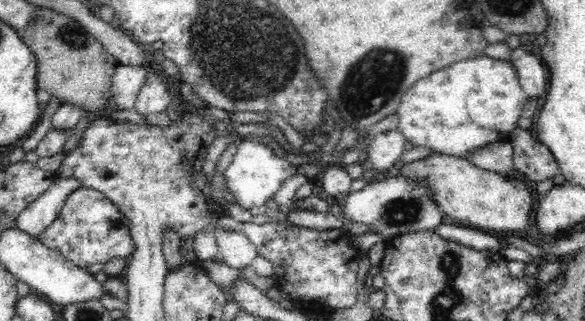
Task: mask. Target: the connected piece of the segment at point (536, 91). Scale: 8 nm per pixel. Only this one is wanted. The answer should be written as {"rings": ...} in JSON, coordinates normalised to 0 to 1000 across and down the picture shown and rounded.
{"rings":[[[887,143],[874,165],[870,190],[882,209],[889,265],[904,302],[920,302],[933,287],[937,224],[923,178],[918,181]]]}

